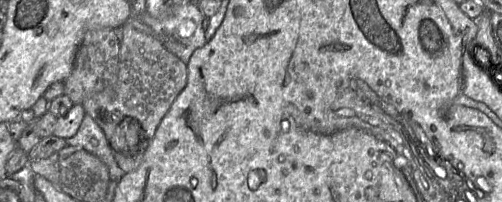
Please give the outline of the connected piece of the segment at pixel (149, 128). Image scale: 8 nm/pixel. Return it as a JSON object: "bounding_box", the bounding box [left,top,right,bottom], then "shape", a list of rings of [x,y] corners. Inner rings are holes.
{"bounding_box":[82,17,187,174],"shape":[[[130,17],[118,29],[118,38],[121,47],[116,83],[84,100],[82,106],[100,126],[109,142],[112,136],[115,137],[116,128],[124,118],[133,118],[139,122],[141,134],[137,152],[132,155],[114,152],[119,168],[128,174],[141,165],[159,124],[185,88],[187,65],[165,49],[151,28],[144,25],[137,17]]]}

